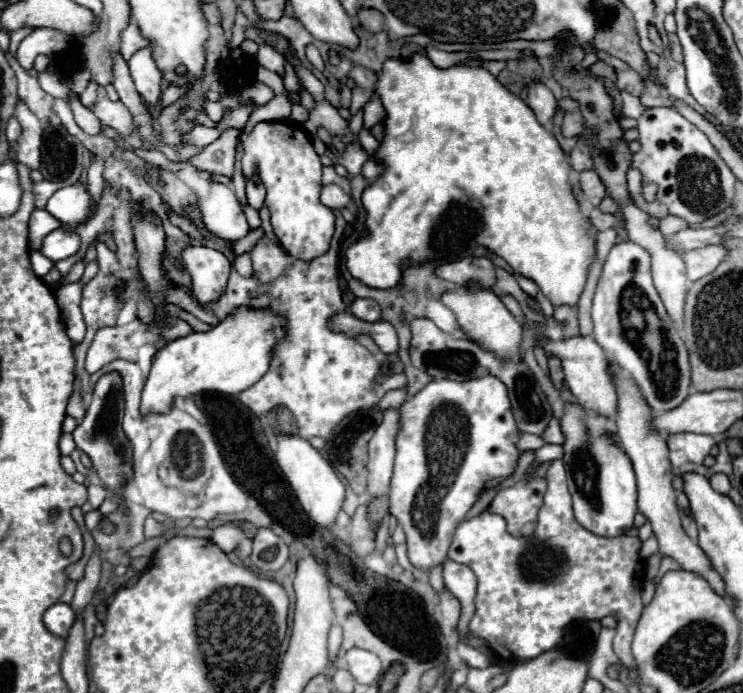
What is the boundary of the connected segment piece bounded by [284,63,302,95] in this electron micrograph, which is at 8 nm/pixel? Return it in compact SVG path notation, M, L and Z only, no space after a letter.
M286 63L284 85L286 85L286 89L288 89L290 93L296 93L296 95L300 95L300 91L302 91L302 87L300 87L300 83L298 83L298 79L296 79L296 73L294 73L294 69L292 69L292 65L290 65L290 63Z

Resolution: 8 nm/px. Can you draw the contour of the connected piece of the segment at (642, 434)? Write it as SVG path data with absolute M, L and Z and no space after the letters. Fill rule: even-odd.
M612 365L612 373L616 375L616 387L618 387L618 413L614 417L616 421L616 437L620 439L620 447L624 449L624 453L628 455L628 459L632 461L632 467L636 471L636 479L638 479L638 509L640 513L646 515L646 519L652 523L652 529L658 537L658 557L672 557L674 561L680 563L680 567L684 571L696 573L700 577L704 577L710 587L714 589L716 595L726 597L724 593L724 581L722 577L716 573L716 569L712 567L708 555L700 549L700 545L696 541L692 541L682 525L680 525L680 511L676 507L676 491L672 487L672 467L670 467L670 459L668 459L668 445L666 445L666 437L664 435L656 435L648 423L652 421L654 413L648 411L648 407L644 407L644 399L640 399L640 393L636 391L636 383L632 383L632 379L624 377L624 373L620 371L620 367Z

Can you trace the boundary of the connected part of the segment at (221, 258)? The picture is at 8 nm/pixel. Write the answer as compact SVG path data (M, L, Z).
M186 247L182 265L192 277L192 295L198 303L214 303L224 295L232 269L224 253L210 247Z

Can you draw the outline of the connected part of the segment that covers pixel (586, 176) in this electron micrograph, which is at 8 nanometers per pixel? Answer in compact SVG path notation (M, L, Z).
M582 171L580 173L580 197L586 205L592 205L592 207L598 207L600 201L606 197L606 187L604 183L600 181L600 177L596 175L596 171Z

